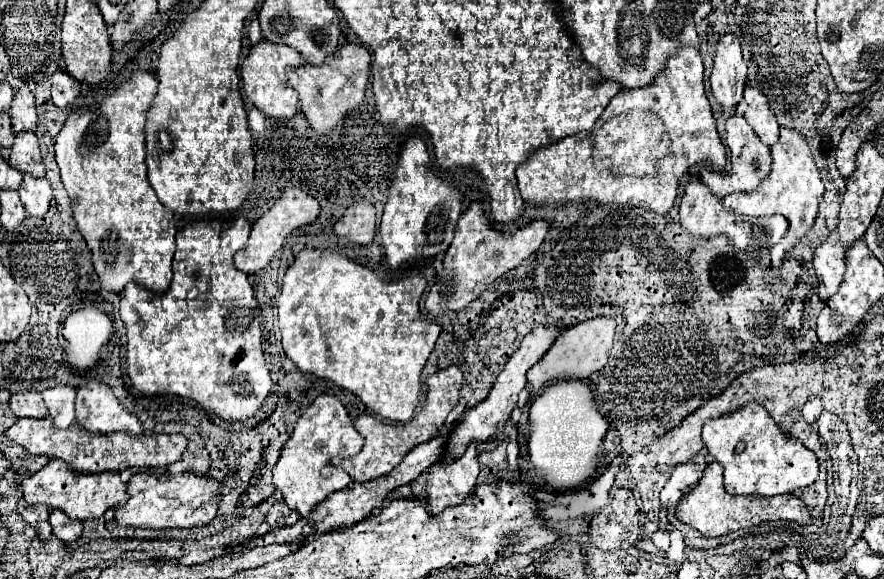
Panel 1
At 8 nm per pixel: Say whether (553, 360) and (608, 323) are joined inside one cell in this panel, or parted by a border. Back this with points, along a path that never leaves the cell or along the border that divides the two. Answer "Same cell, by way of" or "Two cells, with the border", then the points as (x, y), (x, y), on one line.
Same cell, by way of (584, 353)

